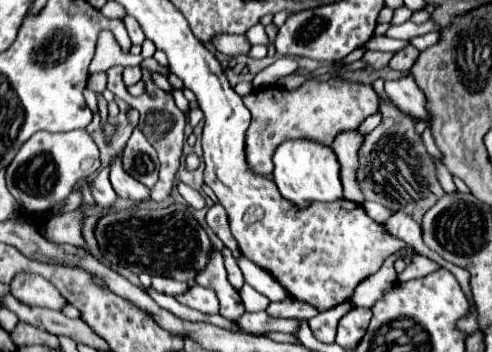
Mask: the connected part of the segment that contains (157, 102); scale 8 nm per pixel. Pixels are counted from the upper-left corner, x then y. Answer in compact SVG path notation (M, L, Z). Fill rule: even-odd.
M142 69L142 81L144 81L144 93L140 97L134 97L134 107L140 113L140 131L146 135L146 139L152 143L152 147L158 151L160 157L160 179L158 183L150 189L150 199L152 201L164 201L166 197L170 197L170 187L174 185L176 179L176 171L180 167L180 157L182 157L182 143L184 143L184 125L186 125L186 117L184 113L180 113L180 109L174 105L174 99L170 93L162 91L160 87L156 87L156 83L152 81L152 73L148 69Z

